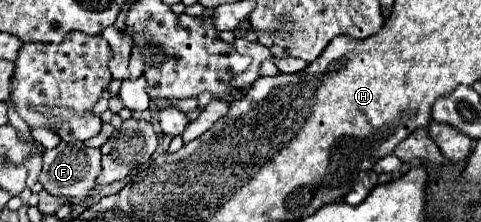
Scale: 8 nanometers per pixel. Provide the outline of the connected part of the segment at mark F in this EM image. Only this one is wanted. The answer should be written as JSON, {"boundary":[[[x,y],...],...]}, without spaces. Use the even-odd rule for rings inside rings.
{"boundary":[[[61,142],[57,148],[43,152],[43,170],[37,180],[53,196],[83,198],[95,186],[95,178],[99,172],[101,172],[101,150],[99,148],[85,148],[83,142],[77,142],[69,152],[69,144]]]}

